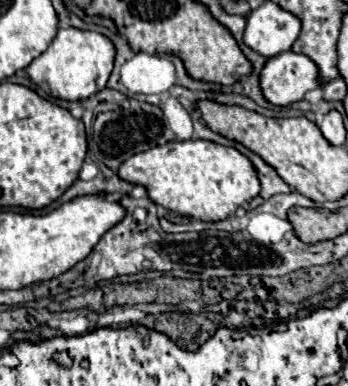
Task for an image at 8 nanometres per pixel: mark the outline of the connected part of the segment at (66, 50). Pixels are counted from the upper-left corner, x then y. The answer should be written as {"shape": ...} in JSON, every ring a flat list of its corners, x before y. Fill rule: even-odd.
{"shape":[[59,28,57,36,49,48,37,56,27,68,25,74,41,90,49,88,49,96,59,100,83,100,105,88,107,78,113,70,115,48,109,38,99,32,85,32,77,28]]}

